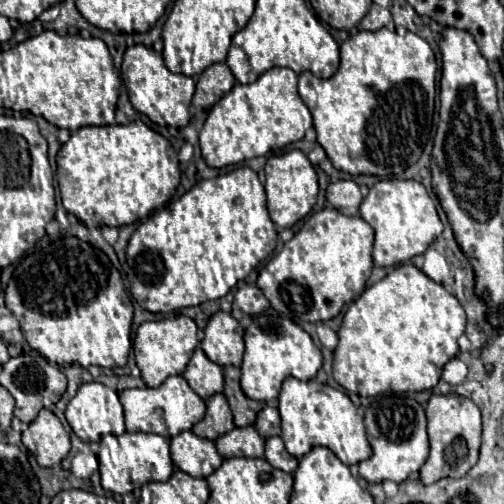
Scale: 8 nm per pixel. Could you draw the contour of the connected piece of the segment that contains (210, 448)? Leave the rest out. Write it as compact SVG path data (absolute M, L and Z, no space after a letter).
M192 430L180 432L170 440L170 454L176 468L196 478L210 476L222 464L214 442L196 436Z

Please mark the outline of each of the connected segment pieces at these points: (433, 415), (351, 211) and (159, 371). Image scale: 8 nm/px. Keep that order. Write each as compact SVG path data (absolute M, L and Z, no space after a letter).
M432 394L426 406L428 418L428 438L430 438L430 456L420 468L420 480L424 484L434 484L440 478L462 478L478 460L480 450L480 410L470 400L462 400L454 394Z
M338 180L328 184L326 200L346 216L358 216L358 206L362 202L362 192L354 180Z
M180 314L174 318L140 324L136 330L136 336L134 336L134 356L136 356L136 364L142 372L142 380L148 386L156 388L168 376L182 374L196 346L198 346L198 328L196 328L196 322L188 316Z

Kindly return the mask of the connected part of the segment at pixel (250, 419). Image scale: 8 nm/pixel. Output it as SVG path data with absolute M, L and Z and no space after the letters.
M224 366L224 396L228 398L228 404L234 414L236 426L250 426L256 420L258 410L262 408L260 402L250 400L244 396L240 388L240 368L238 366Z

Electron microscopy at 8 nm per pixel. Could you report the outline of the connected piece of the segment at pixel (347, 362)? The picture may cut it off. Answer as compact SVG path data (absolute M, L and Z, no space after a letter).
M400 264L386 278L364 290L364 294L354 300L342 320L338 330L338 346L334 350L334 380L346 392L358 396L376 396L388 392L420 392L430 390L438 384L442 368L434 362L448 362L458 354L458 338L464 334L466 314L456 300L442 284L428 280L420 268L414 264Z

